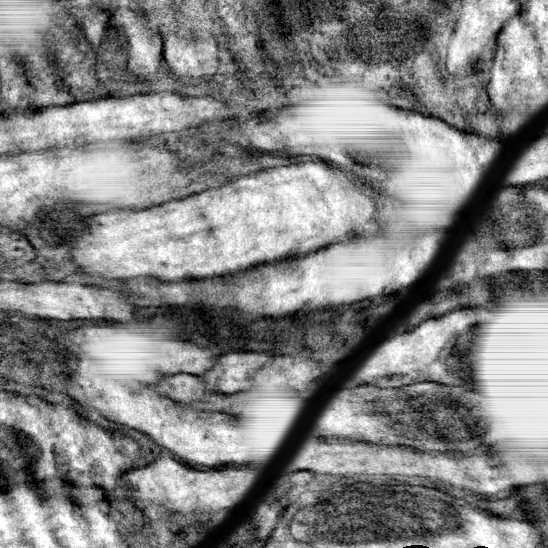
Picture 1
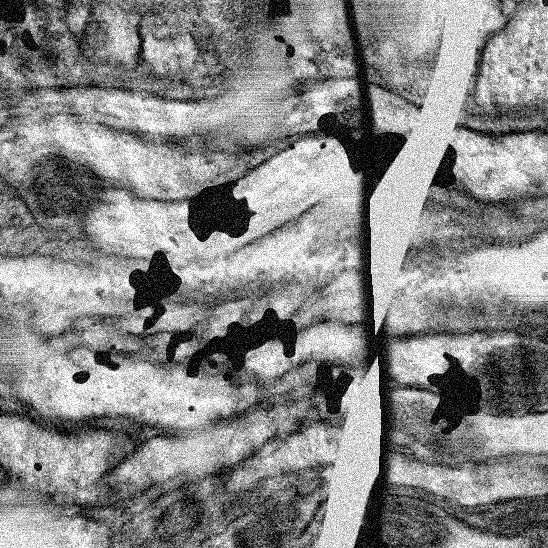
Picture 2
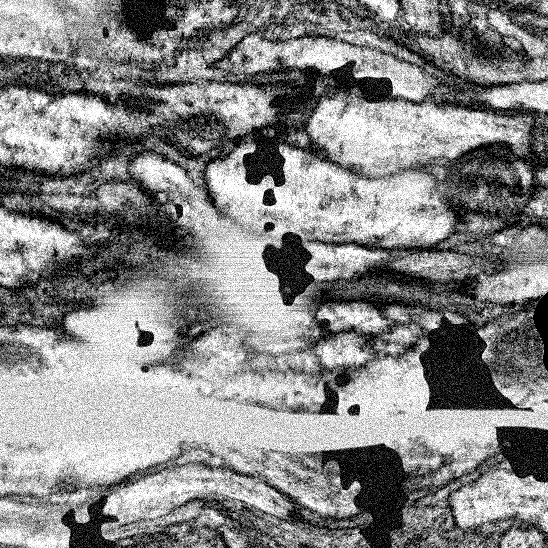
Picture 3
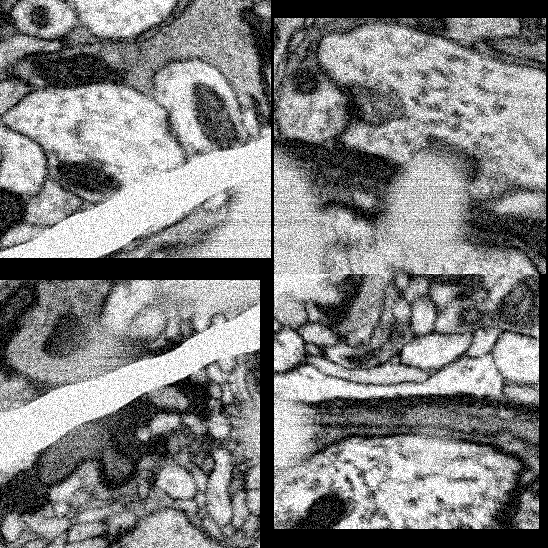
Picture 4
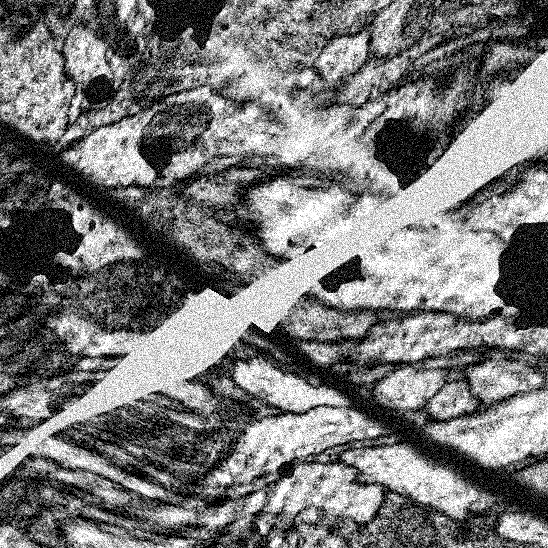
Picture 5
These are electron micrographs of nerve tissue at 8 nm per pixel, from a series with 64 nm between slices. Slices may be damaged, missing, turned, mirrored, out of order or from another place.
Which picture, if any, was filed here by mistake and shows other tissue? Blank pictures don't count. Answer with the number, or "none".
4

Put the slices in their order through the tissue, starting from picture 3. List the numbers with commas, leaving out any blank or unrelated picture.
3, 2, 1, 5

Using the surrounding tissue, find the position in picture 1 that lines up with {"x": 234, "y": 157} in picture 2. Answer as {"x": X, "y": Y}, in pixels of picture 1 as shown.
{"x": 246, "y": 153}

